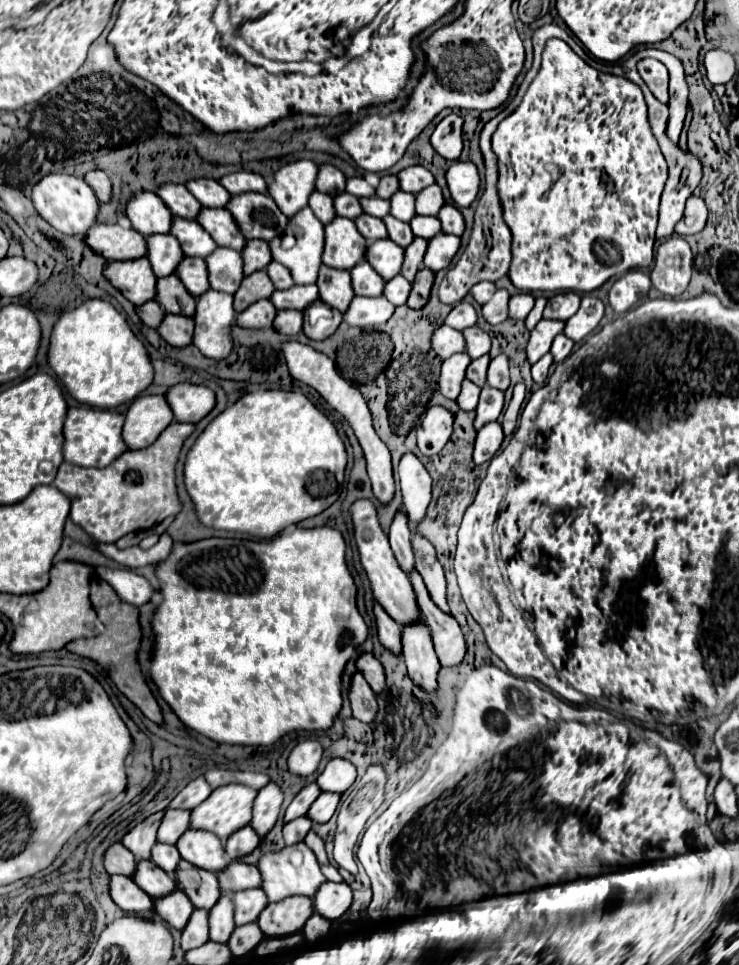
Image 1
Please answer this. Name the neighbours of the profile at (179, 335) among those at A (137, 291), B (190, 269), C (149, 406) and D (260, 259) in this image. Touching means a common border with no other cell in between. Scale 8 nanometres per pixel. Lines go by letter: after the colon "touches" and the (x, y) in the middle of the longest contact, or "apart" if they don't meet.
A: apart
B: apart
C: apart
D: apart

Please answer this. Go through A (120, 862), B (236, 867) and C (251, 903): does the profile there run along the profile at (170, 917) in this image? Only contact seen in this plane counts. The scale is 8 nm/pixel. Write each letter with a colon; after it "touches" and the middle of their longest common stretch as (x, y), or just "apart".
A: apart
B: apart
C: apart

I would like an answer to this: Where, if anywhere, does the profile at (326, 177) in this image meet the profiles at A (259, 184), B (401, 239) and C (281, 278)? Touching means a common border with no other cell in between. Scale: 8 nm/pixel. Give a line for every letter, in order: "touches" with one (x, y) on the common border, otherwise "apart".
A: apart
B: apart
C: apart

